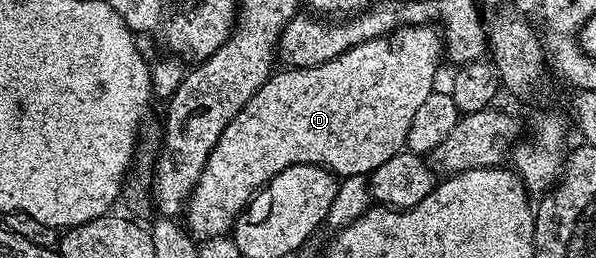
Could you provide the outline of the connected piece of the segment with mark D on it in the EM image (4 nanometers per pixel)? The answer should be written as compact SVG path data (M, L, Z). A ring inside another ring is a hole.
M433 25L403 26L395 30L389 37L368 40L364 44L352 47L348 52L341 54L339 58L333 58L319 66L282 68L271 74L268 81L256 92L256 96L252 96L252 100L248 100L248 104L244 104L244 108L235 116L232 124L228 124L228 128L224 128L220 140L216 140L216 148L212 148L212 156L208 156L208 162L204 164L204 172L200 172L200 180L196 184L192 196L186 201L184 211L186 230L198 240L229 235L233 231L234 222L242 214L242 211L251 205L250 197L258 189L259 193L274 177L280 172L284 172L284 168L289 166L312 164L313 166L325 166L335 176L347 174L368 176L373 170L380 168L380 164L384 164L384 160L392 160L392 156L403 153L408 128L412 128L412 116L416 116L416 112L423 106L424 100L428 100L428 96L435 93L434 77L438 74L438 61L441 58L444 58L444 39Z

